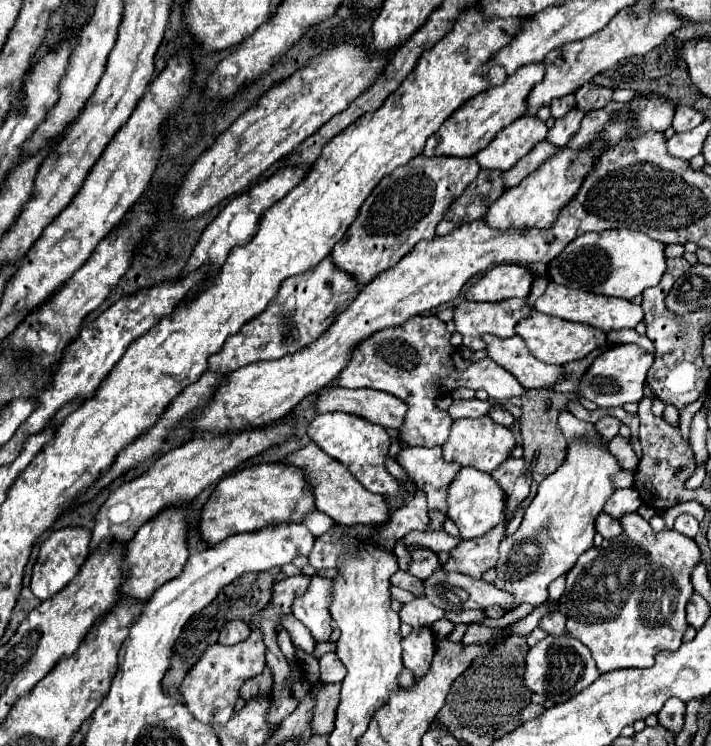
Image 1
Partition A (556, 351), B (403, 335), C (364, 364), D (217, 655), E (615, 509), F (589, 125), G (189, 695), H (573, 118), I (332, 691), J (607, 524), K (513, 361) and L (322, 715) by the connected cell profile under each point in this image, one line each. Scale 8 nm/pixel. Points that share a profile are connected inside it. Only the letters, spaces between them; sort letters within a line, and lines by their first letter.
A
B C
D G
E
F
H
I L
J
K

